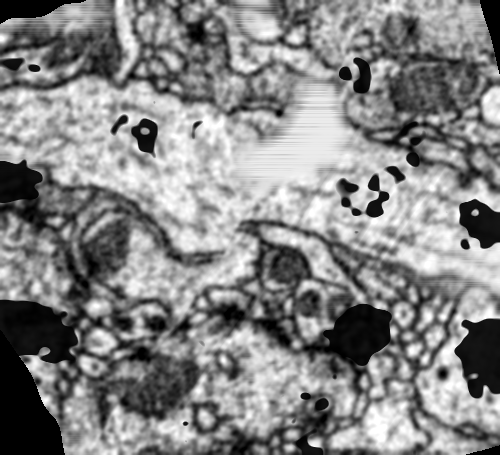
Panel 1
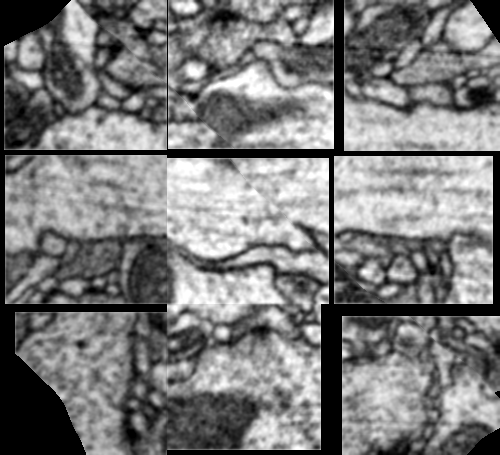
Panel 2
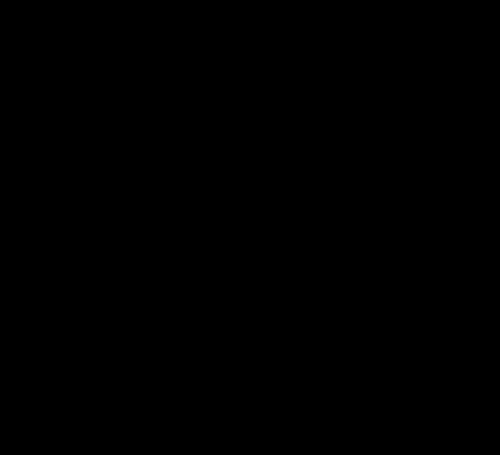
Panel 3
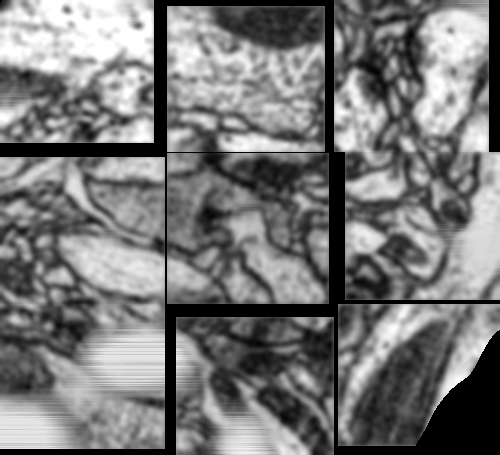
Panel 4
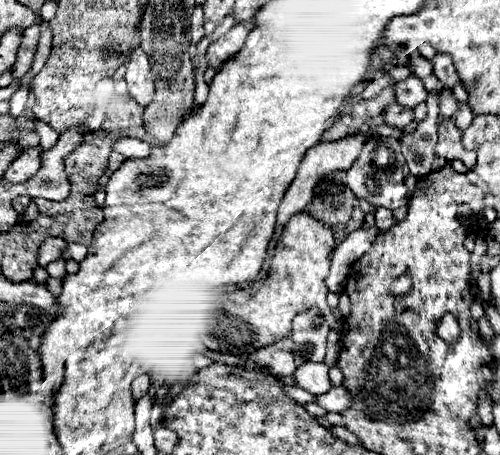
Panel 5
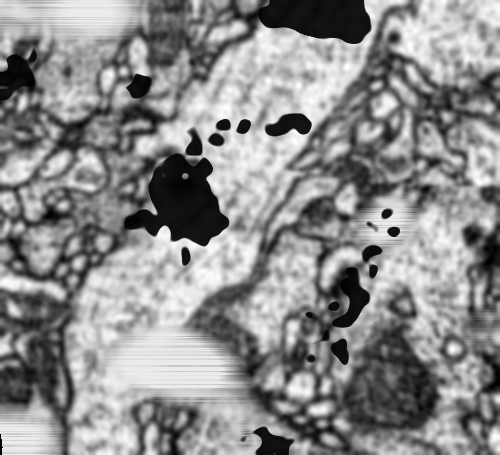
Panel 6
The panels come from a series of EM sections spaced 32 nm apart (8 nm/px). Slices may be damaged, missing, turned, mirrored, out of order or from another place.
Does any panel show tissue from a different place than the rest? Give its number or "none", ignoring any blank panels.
4

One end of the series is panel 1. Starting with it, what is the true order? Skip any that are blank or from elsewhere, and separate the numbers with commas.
1, 5, 6, 2

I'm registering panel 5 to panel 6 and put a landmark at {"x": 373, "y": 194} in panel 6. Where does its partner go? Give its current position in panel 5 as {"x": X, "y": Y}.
{"x": 377, "y": 172}

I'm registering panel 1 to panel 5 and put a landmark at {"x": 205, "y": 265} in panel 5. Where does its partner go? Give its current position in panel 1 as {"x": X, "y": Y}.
{"x": 179, "y": 205}

